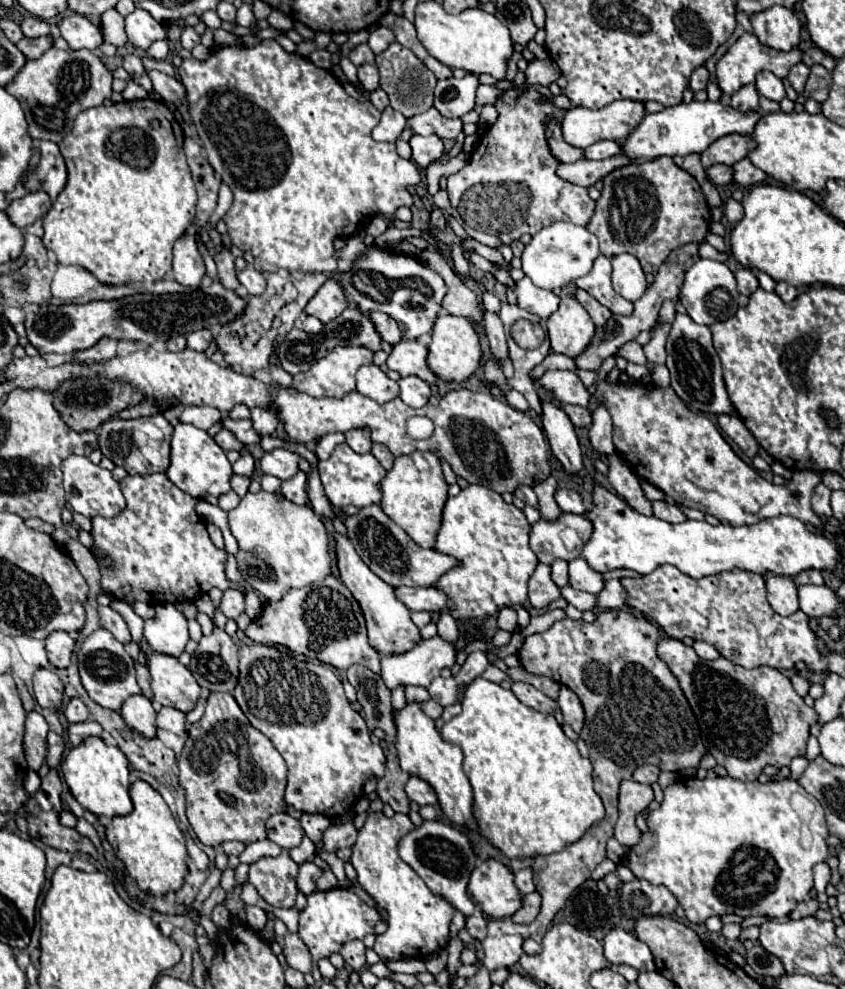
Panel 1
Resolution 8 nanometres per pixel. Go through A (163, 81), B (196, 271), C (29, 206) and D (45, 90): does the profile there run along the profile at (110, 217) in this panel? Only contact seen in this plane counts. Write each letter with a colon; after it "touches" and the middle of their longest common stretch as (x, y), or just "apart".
A: touches (167, 103)
B: touches (176, 240)
C: touches (48, 209)
D: touches (76, 117)

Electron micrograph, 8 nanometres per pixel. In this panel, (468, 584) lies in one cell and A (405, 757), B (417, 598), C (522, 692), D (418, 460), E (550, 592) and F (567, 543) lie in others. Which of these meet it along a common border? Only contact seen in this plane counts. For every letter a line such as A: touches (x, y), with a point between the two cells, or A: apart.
A: apart
B: touches (444, 594)
C: apart
D: touches (440, 522)
E: touches (528, 581)
F: touches (530, 546)

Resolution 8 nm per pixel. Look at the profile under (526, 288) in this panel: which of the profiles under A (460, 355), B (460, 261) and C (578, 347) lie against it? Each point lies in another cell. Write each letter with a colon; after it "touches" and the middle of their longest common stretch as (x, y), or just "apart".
A: apart
B: apart
C: touches (558, 305)

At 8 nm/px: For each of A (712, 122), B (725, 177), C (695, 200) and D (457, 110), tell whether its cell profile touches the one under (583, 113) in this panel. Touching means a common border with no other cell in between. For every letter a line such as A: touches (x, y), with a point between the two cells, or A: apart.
A: touches (633, 128)
B: apart
C: apart
D: apart

